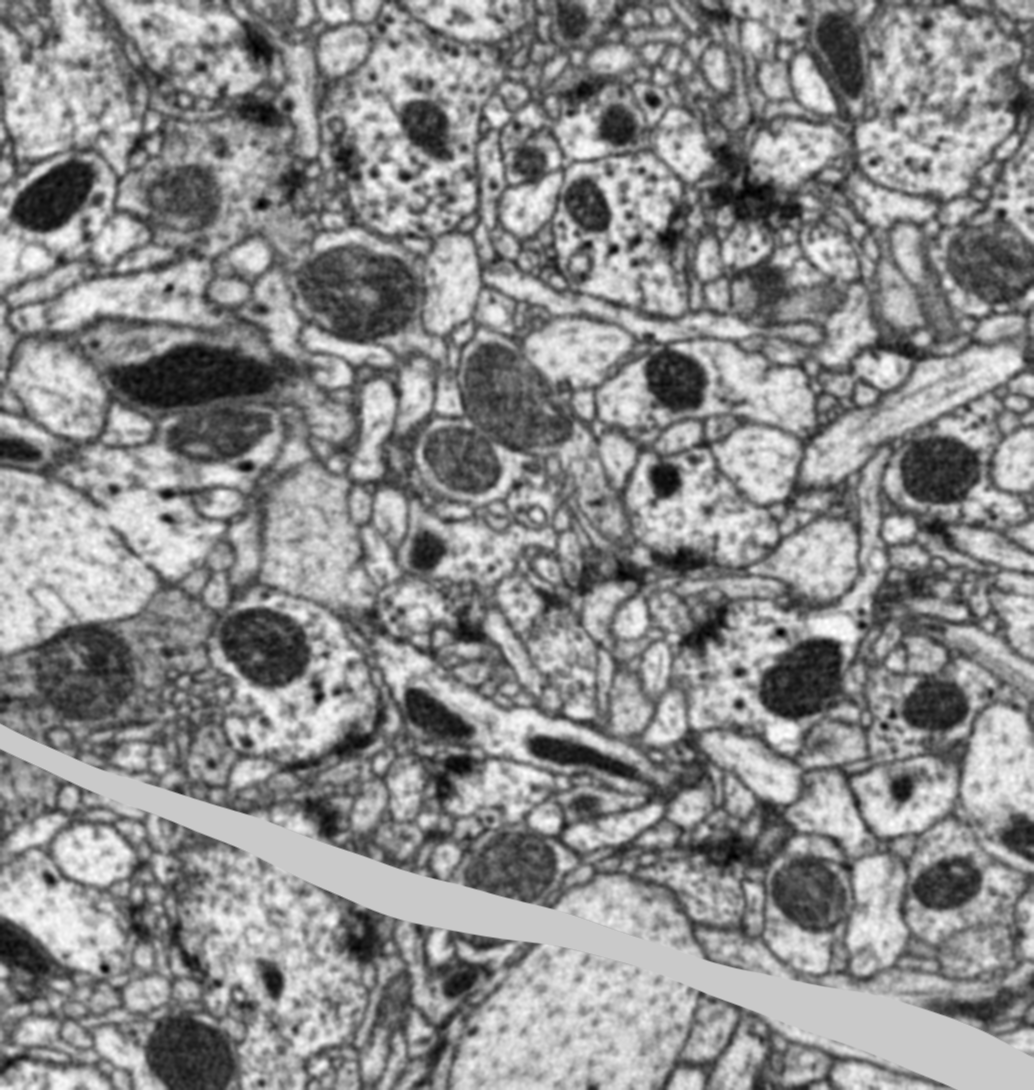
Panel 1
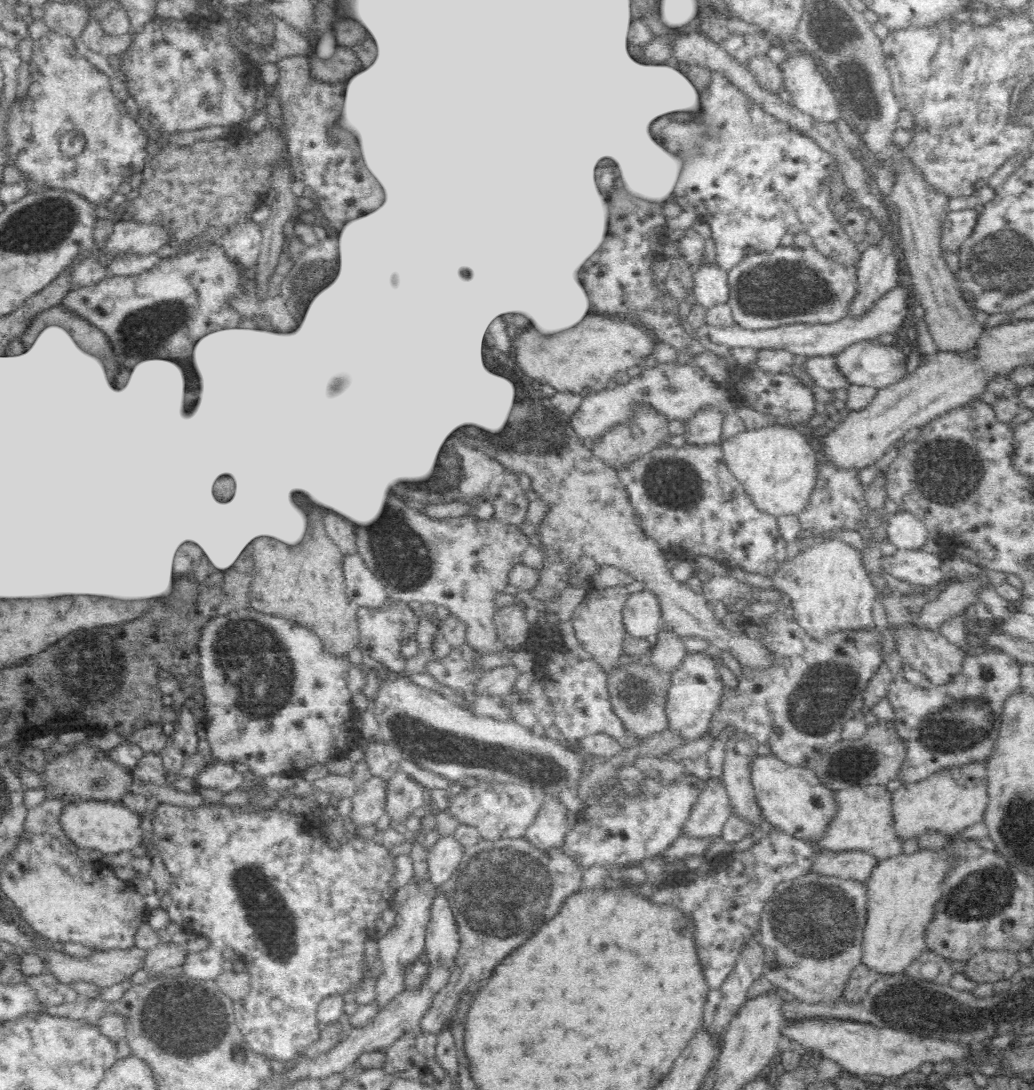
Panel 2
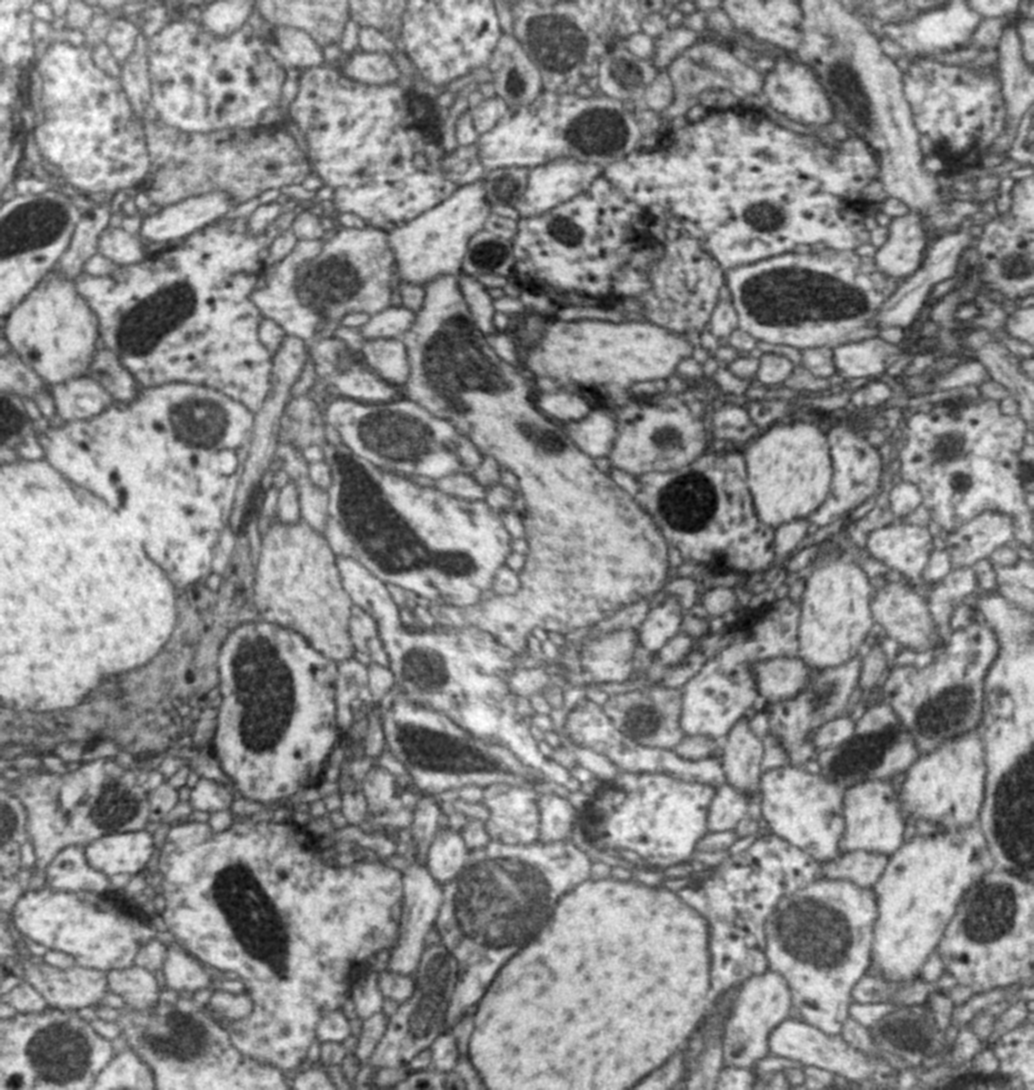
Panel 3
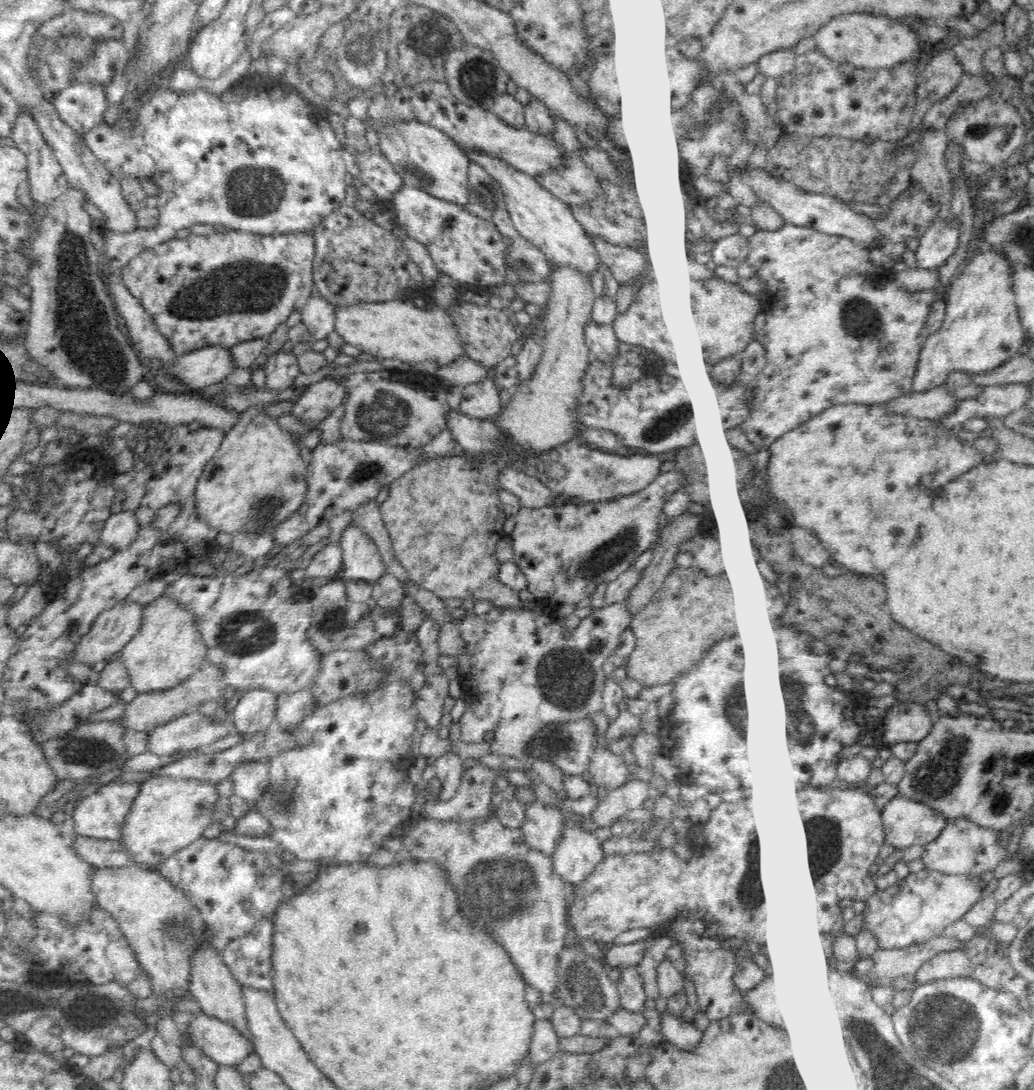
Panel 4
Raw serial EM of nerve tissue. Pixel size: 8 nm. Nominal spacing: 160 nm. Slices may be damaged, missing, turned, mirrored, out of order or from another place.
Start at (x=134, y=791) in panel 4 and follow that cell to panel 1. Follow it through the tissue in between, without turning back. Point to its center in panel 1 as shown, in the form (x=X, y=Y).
(x=826, y=806)

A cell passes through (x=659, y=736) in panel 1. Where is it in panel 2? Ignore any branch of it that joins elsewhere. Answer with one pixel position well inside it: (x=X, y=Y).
(x=695, y=691)

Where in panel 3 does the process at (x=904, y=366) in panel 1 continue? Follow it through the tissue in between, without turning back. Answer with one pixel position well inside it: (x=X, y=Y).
(x=867, y=356)

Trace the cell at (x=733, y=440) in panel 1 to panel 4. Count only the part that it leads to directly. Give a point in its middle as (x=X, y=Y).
(x=253, y=480)

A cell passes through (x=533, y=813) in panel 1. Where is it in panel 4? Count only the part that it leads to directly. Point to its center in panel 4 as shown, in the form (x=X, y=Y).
(x=448, y=768)

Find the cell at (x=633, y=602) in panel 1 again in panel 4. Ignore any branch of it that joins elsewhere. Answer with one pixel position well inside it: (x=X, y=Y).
(x=359, y=561)

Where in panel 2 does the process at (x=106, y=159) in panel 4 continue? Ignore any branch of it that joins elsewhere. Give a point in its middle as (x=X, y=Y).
(x=752, y=178)

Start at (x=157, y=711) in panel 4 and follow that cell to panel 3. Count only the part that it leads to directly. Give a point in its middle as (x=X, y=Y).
(x=782, y=679)

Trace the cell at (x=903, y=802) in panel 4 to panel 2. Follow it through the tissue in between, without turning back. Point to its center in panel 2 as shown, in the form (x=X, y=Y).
(x=100, y=828)

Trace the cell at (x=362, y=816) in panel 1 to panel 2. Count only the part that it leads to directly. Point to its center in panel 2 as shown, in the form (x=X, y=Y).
(x=368, y=804)

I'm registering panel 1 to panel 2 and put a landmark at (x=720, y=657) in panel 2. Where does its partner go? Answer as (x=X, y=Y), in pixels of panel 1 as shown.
(x=709, y=646)

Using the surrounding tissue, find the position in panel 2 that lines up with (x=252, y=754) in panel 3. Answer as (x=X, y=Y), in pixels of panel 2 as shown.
(x=245, y=739)

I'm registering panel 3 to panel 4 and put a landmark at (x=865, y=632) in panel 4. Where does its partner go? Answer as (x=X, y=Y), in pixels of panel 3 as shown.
(x=195, y=650)

